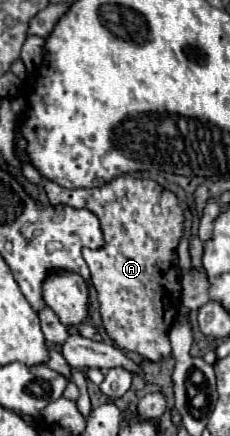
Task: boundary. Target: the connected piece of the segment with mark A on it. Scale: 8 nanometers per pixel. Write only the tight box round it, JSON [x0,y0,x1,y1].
[50,175,182,361]

